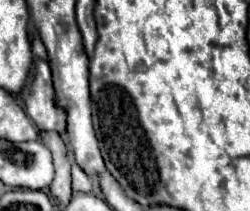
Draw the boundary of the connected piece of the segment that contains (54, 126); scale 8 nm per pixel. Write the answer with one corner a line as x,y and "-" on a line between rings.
37,60
35,80
31,86
33,94
25,96
27,114
33,118
41,132
57,132
61,136
67,134
67,112
57,104
51,68
45,60

